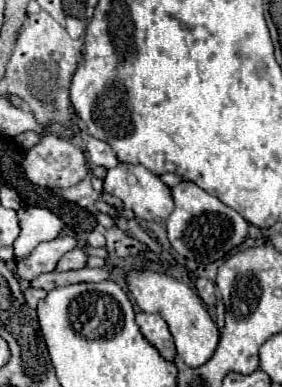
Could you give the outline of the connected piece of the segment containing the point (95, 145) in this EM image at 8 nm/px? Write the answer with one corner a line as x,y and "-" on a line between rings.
81,130
79,140
81,140
81,144
85,146
85,150
89,152
89,158
91,158
91,164
93,164
93,166
113,168
113,166
119,164
119,160
117,160
117,156
115,156
113,148
111,148
107,142
93,138
87,130

